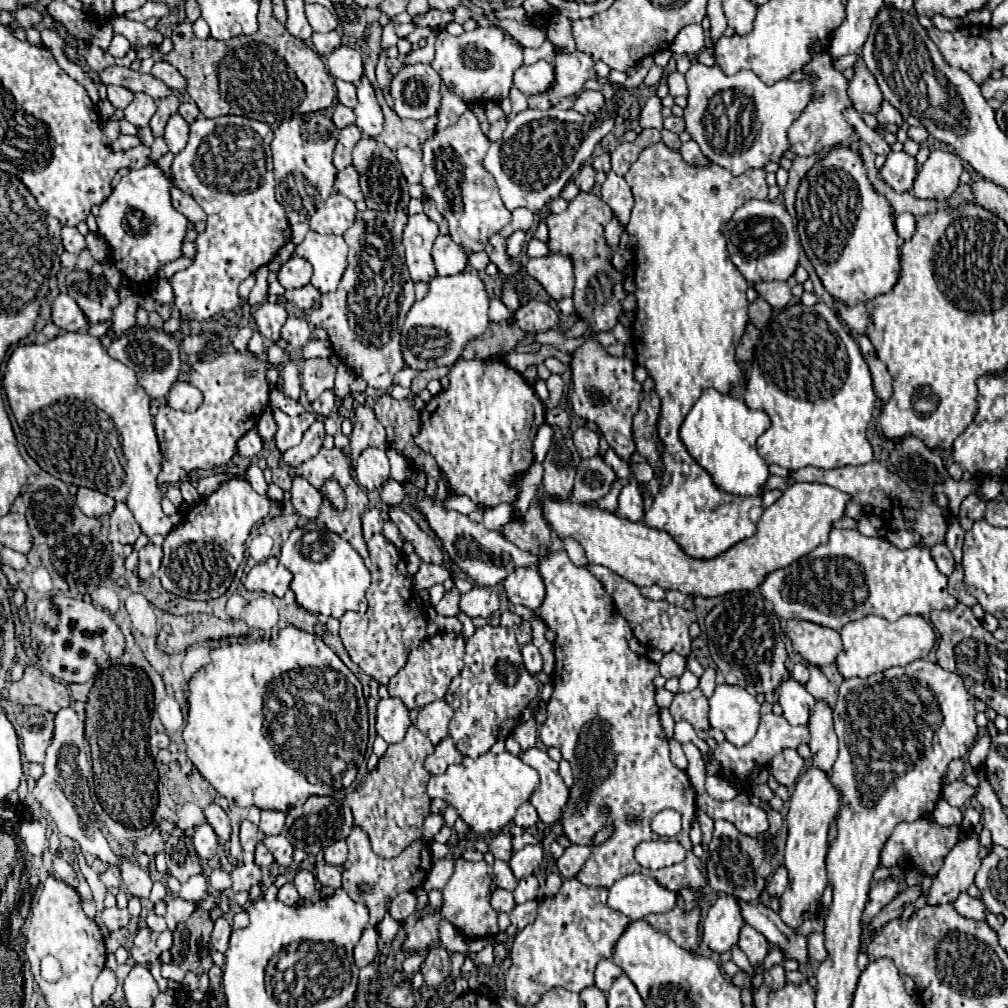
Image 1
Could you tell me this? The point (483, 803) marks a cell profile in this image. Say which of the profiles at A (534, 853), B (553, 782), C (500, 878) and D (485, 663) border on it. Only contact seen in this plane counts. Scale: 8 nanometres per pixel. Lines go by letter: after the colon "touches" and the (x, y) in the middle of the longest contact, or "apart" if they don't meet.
A: apart
B: touches (535, 771)
C: apart
D: touches (477, 756)

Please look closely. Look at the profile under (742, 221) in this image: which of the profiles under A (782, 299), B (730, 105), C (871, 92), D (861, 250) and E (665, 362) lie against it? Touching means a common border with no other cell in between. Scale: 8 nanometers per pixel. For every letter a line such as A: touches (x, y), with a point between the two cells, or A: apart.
A: touches (768, 281)
B: apart
C: apart
D: touches (799, 237)
E: touches (726, 241)

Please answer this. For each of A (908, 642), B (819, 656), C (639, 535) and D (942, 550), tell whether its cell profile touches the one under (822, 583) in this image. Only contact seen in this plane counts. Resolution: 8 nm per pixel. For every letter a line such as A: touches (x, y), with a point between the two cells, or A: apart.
A: touches (884, 617)
B: touches (813, 623)
C: touches (795, 561)
D: touches (935, 563)

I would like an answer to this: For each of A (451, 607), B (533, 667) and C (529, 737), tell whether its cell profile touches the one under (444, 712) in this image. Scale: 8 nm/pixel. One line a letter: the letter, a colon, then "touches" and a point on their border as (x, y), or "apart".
A: apart
B: apart
C: apart

